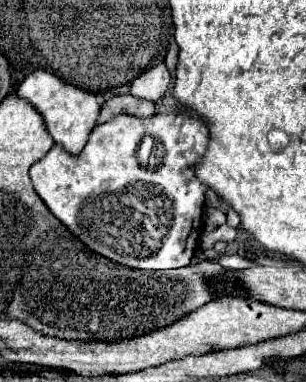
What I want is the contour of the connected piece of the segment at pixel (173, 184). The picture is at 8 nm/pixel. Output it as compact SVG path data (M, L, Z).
M156 113L154 117L118 115L96 125L86 147L76 157L54 143L50 153L30 167L30 179L52 215L92 251L132 269L176 269L190 263L192 249L196 247L194 239L202 231L200 215L206 185L194 177L194 165L206 151L206 145L208 129L204 123L200 127L200 119L190 113Z

